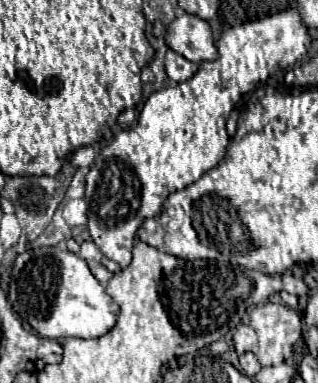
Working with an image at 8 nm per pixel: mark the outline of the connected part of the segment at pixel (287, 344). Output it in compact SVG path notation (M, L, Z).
M260 304L252 308L248 324L256 330L260 348L256 358L262 366L288 362L294 346L302 340L302 320L296 310L284 304Z

